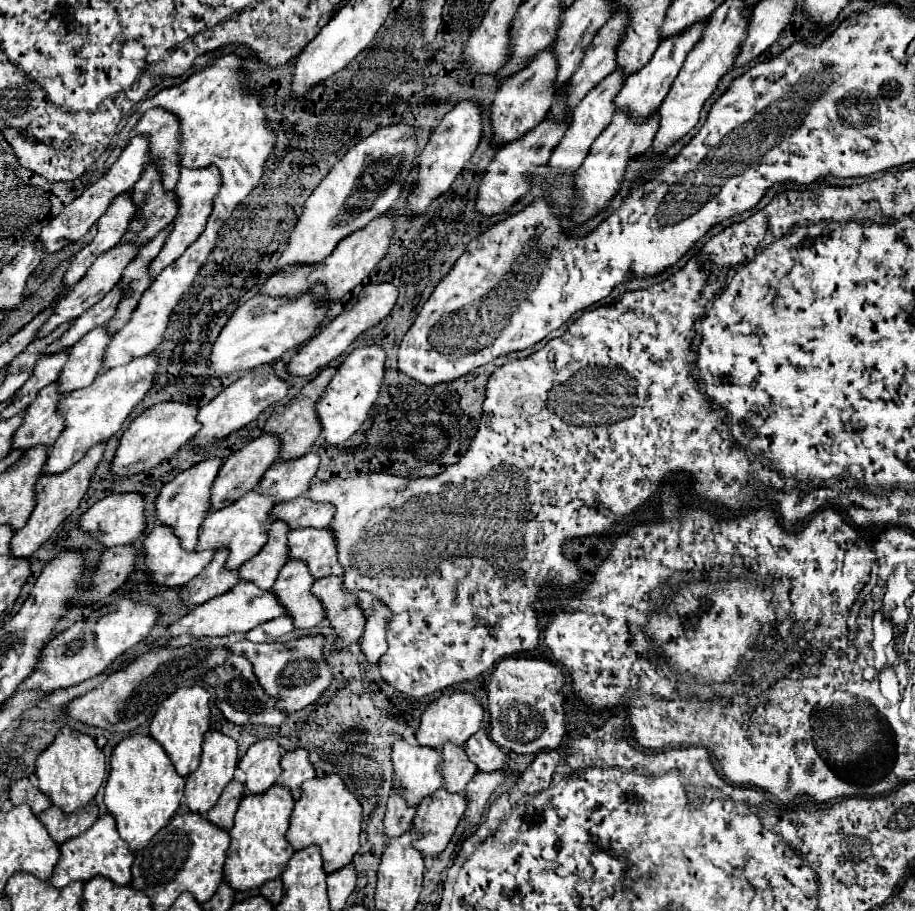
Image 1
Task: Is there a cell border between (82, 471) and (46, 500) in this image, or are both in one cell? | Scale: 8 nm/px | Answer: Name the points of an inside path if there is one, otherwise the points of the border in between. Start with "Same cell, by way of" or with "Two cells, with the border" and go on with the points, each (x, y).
Same cell, by way of (55, 484)

